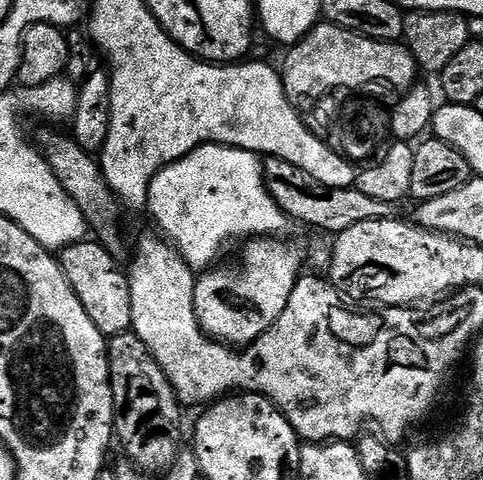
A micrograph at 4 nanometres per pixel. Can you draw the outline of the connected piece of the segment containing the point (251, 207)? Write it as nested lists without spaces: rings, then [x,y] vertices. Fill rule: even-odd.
[[[207,143],[192,150],[187,157],[165,165],[150,181],[146,209],[158,224],[157,232],[169,241],[195,271],[205,271],[215,264],[222,248],[233,237],[253,239],[267,235],[282,235],[288,224],[288,214],[278,206],[266,186],[266,174],[259,154],[238,149],[235,145]]]

